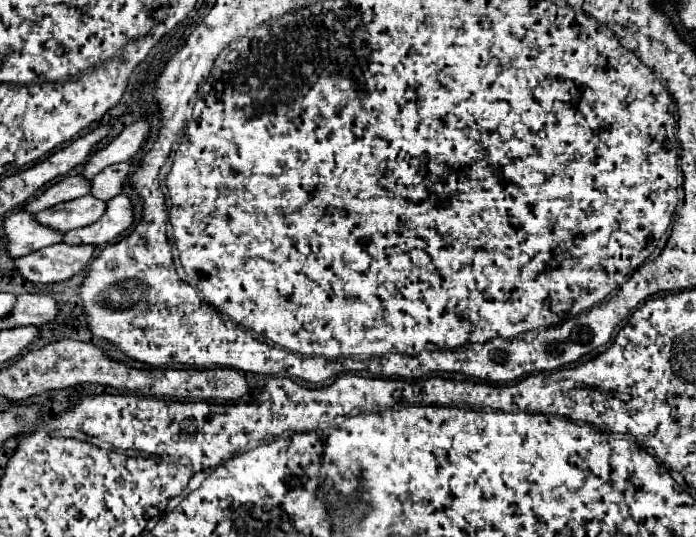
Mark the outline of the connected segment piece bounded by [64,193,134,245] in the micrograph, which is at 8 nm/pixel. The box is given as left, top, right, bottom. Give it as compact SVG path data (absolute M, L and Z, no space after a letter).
M120 193L108 201L106 213L92 225L72 229L64 235L64 241L70 245L108 245L128 231L134 223L132 201L126 193Z

